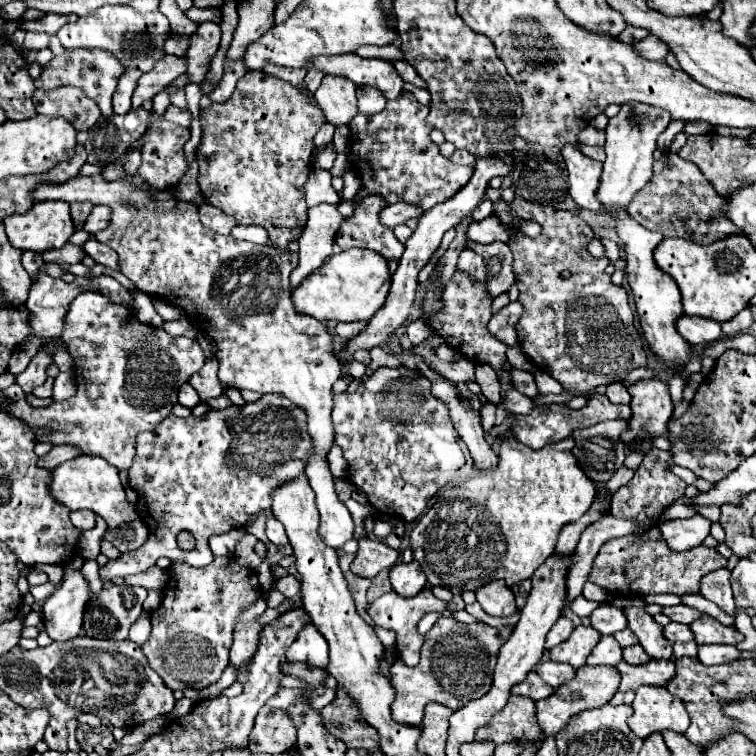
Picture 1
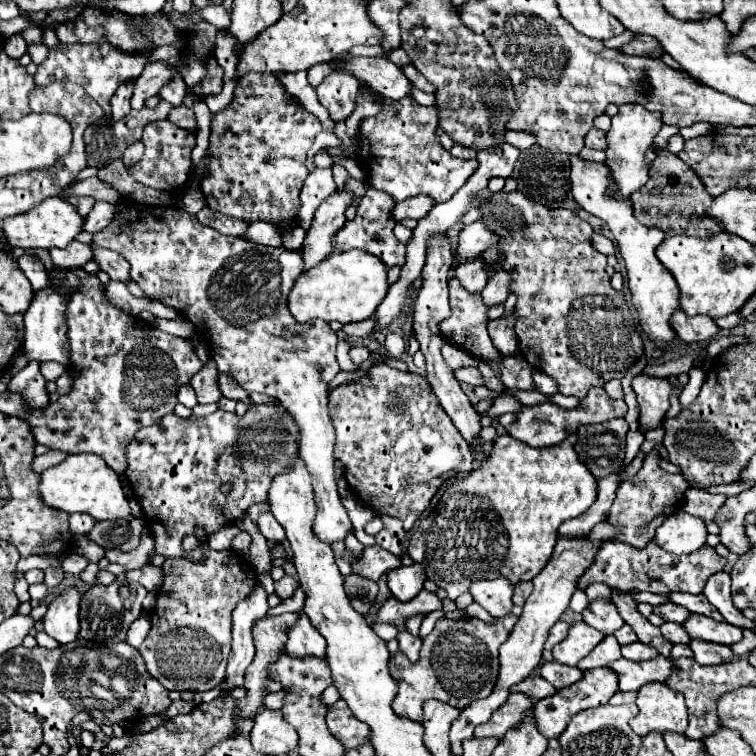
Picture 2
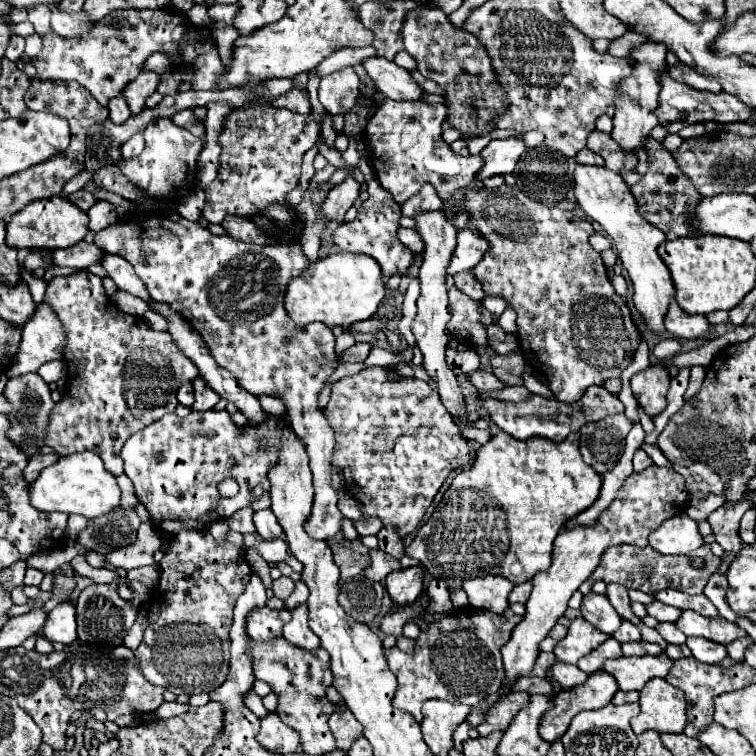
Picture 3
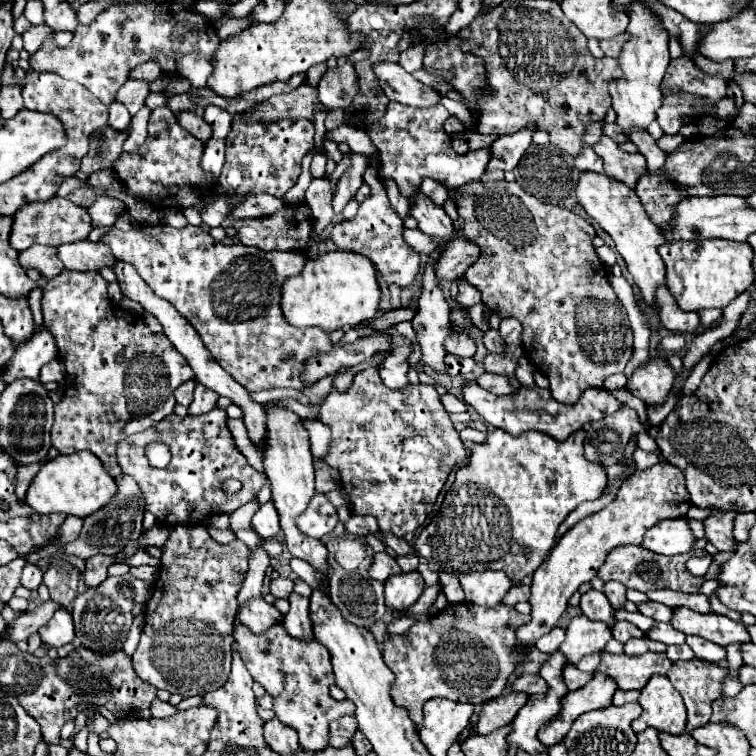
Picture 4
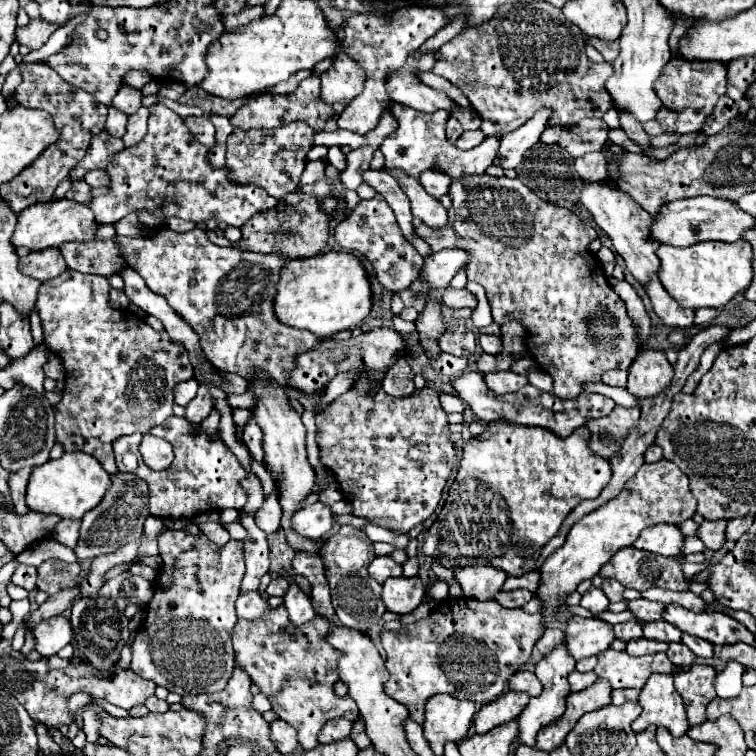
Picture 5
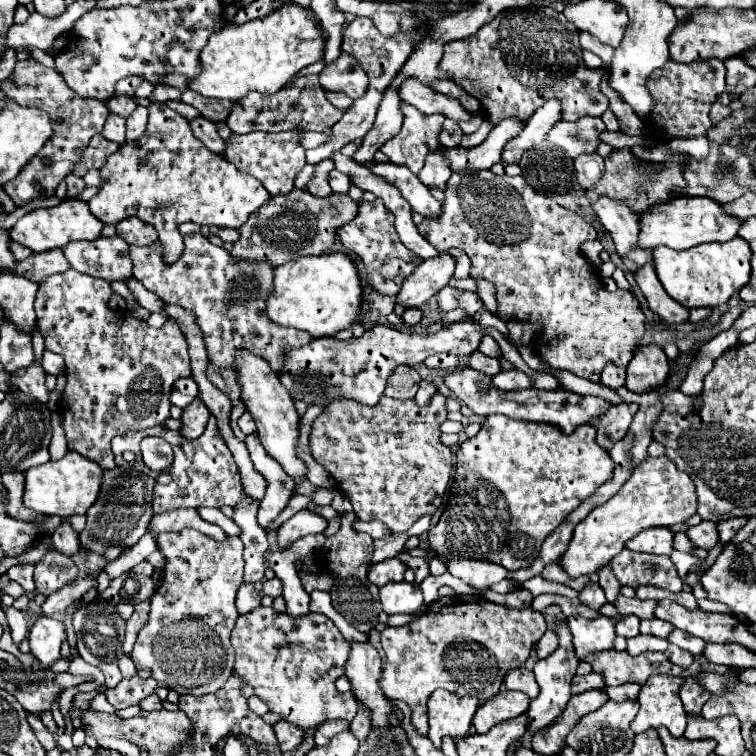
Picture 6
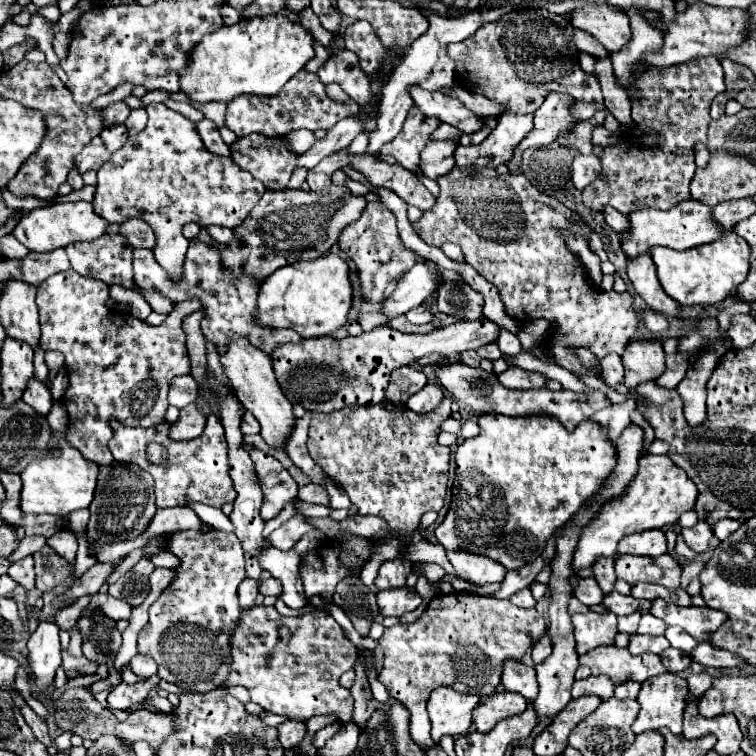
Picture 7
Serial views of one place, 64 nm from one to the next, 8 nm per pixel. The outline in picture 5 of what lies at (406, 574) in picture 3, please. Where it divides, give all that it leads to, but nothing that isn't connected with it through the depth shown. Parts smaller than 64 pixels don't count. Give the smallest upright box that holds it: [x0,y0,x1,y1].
[382,576,424,614]

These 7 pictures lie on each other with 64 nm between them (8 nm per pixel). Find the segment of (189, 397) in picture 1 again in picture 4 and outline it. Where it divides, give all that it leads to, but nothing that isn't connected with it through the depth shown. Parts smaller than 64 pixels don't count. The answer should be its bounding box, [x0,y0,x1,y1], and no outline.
[176,380,196,406]

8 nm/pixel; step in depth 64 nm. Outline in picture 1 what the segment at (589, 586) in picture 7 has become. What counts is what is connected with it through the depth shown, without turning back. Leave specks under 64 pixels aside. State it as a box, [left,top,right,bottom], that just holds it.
[590,604,628,634]

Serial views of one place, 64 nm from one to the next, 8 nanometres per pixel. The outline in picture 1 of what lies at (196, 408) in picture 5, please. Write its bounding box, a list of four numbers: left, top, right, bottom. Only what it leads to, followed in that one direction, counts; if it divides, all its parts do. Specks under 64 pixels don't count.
[188,358,224,400]

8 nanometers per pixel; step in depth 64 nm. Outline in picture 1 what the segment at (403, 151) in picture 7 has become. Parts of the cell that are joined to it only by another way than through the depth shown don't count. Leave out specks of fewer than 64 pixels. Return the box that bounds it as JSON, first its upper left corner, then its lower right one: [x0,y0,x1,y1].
[348,92,474,210]

